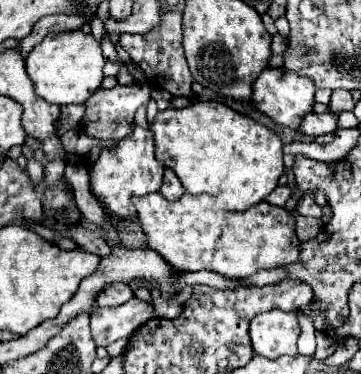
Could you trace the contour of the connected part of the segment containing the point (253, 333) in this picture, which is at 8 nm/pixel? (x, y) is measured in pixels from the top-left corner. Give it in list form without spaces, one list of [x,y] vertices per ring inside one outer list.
[[[270,310],[258,314],[250,322],[250,338],[252,350],[264,358],[280,358],[284,354],[296,356],[296,342],[300,336],[300,326],[296,320],[296,312]]]

